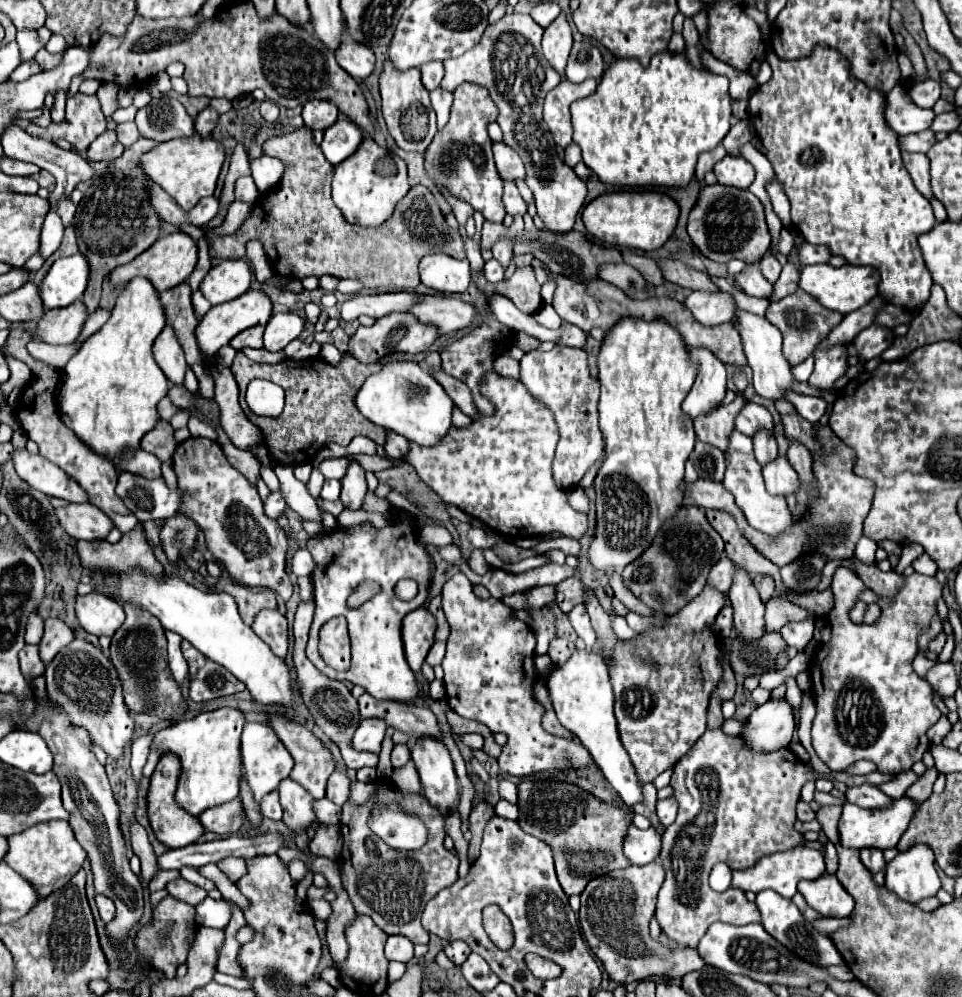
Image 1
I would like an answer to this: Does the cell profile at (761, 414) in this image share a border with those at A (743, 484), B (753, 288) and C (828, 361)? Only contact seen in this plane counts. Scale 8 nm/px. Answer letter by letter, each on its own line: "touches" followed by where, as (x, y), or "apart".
A: touches (744, 433)
B: apart
C: apart

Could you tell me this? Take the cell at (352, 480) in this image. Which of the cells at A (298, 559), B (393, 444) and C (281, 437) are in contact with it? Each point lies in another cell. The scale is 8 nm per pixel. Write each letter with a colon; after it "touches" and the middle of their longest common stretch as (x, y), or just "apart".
A: apart
B: apart
C: apart

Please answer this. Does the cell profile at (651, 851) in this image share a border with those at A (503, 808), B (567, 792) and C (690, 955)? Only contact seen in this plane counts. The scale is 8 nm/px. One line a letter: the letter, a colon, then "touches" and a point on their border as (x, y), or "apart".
A: apart
B: touches (622, 845)
C: touches (643, 864)

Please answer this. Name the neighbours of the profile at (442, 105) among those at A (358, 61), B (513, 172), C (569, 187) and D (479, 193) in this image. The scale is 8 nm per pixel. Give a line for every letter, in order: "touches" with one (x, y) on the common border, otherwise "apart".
A: apart
B: apart
C: touches (445, 88)
D: touches (449, 112)

